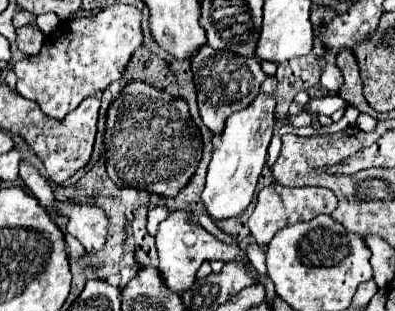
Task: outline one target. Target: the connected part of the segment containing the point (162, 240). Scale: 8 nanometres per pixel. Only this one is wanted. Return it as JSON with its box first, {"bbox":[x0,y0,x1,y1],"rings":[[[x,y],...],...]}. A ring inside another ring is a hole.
{"bbox":[155,210,258,294],"rings":[[[175,210],[167,220],[163,220],[159,224],[155,240],[157,240],[157,252],[159,252],[159,272],[161,272],[167,288],[173,290],[175,294],[181,294],[195,282],[195,272],[199,270],[201,262],[207,258],[223,260],[223,262],[241,262],[245,266],[247,274],[251,274],[251,278],[258,280],[257,270],[253,268],[247,254],[239,246],[229,246],[229,244],[219,242],[201,224],[191,220],[191,216],[185,210]]]}

